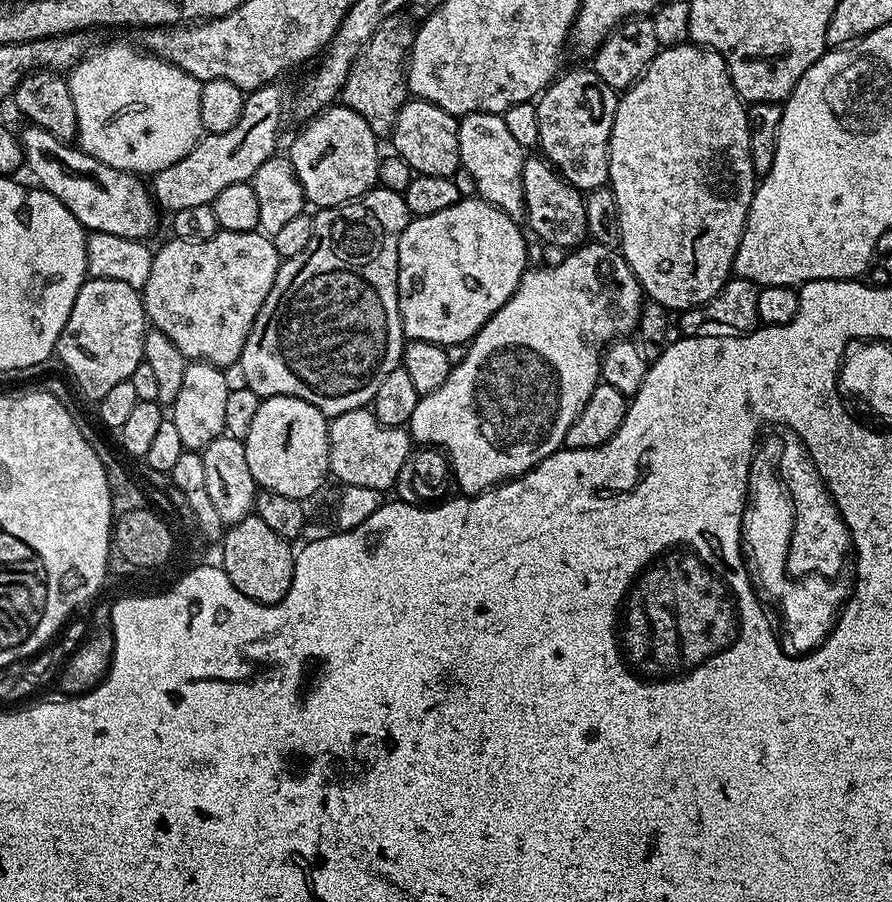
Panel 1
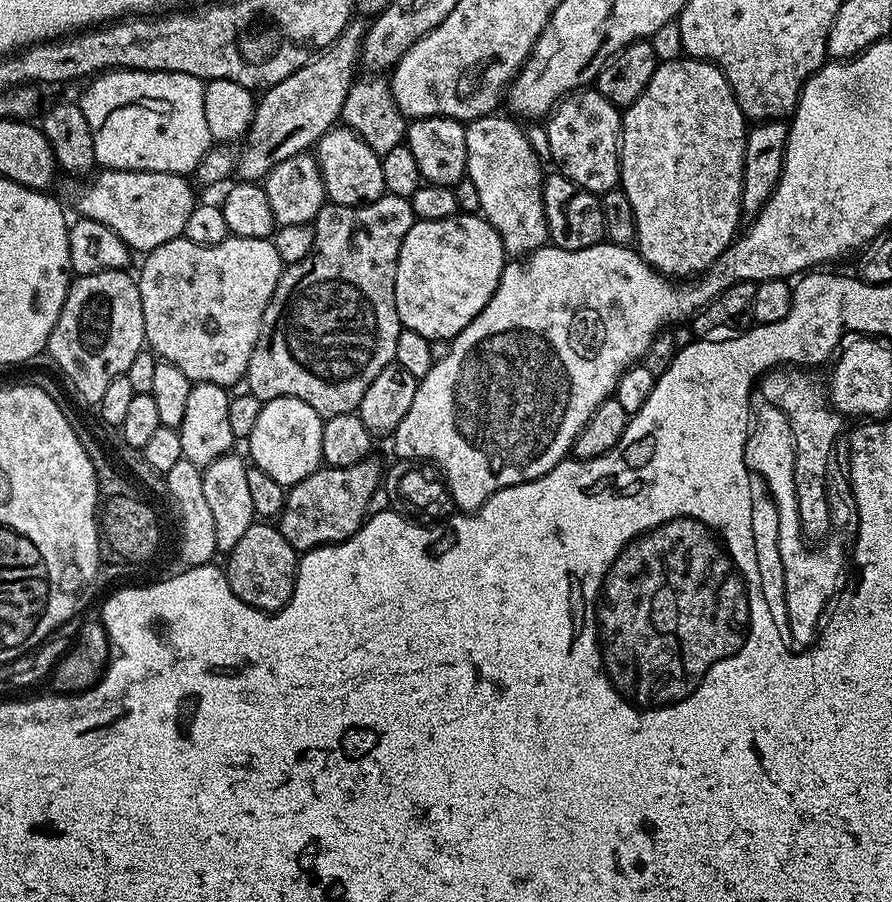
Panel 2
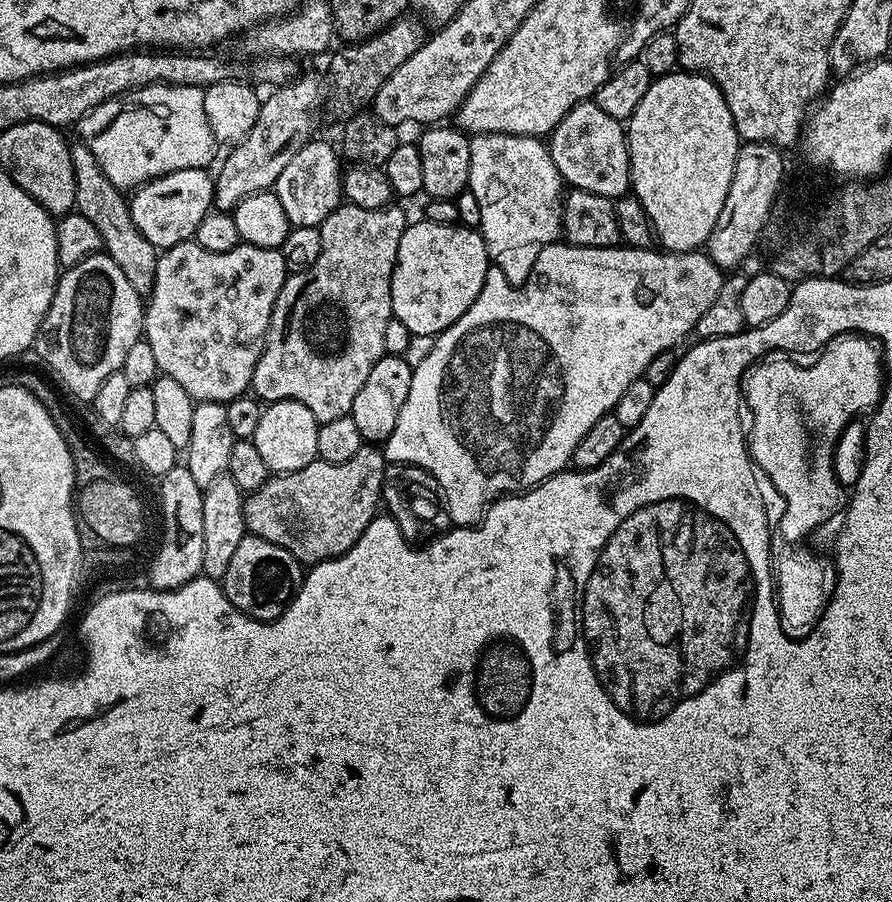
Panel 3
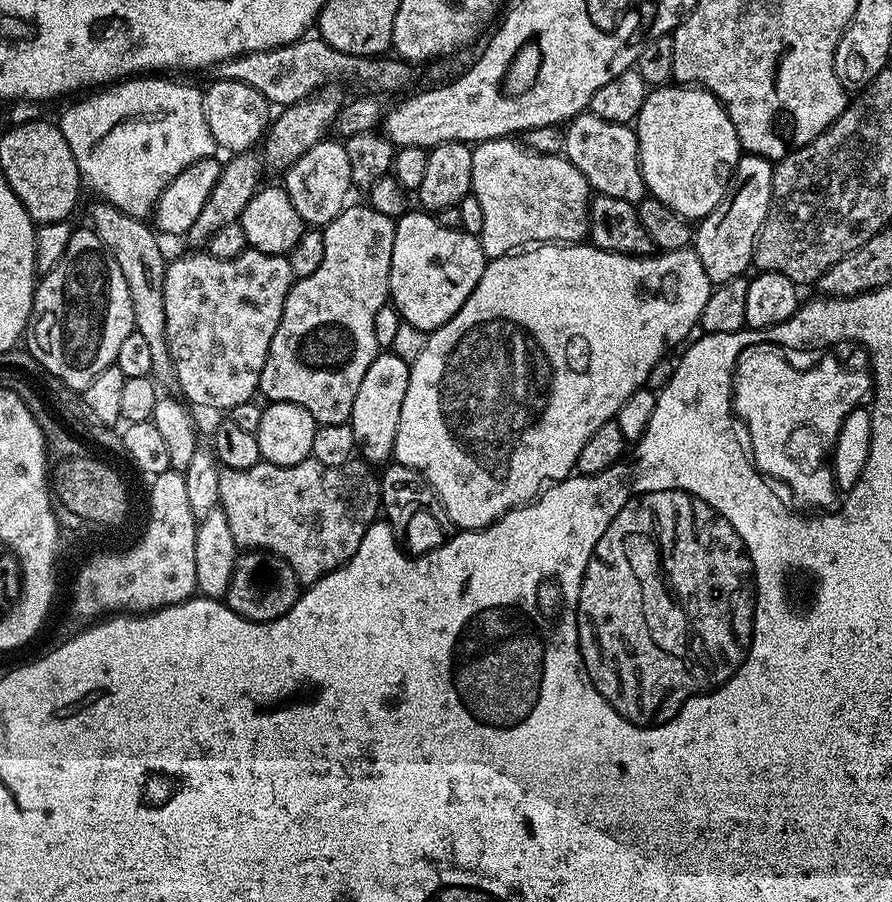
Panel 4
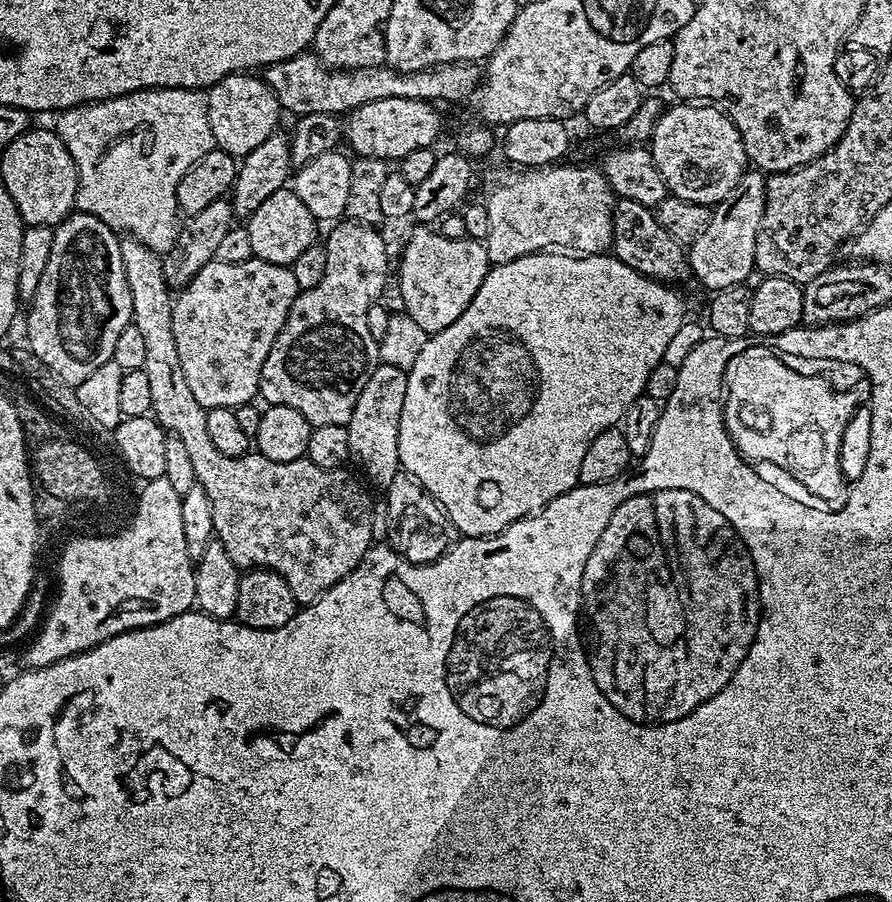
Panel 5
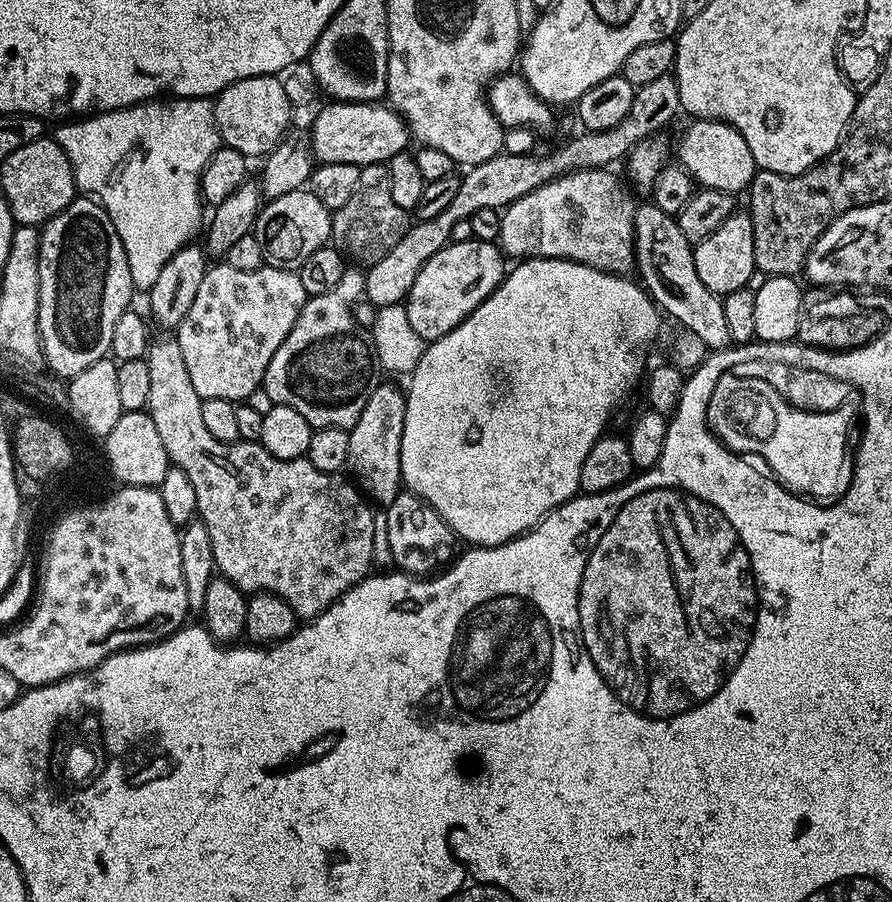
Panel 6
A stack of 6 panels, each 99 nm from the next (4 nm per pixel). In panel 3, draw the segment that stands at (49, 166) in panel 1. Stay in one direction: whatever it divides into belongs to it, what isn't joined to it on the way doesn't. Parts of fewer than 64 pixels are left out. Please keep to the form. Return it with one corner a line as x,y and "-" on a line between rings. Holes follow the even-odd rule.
208,168
174,170
165,176
147,180
135,189
128,200
128,210
134,226
138,226
146,242
150,242
158,250
173,248
195,237
202,218
213,211
215,189
214,176

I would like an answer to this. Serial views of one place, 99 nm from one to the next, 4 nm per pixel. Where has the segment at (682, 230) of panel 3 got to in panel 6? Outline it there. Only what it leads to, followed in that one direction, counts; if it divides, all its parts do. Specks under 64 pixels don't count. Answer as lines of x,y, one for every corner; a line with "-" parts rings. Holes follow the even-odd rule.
696,118
691,123
681,134
680,145
677,148
675,145
674,148
674,156
680,167
692,176
700,188
713,188
733,194
743,193
751,185
758,171
754,154
750,154
750,146
746,146
746,138
742,138
738,130
721,120

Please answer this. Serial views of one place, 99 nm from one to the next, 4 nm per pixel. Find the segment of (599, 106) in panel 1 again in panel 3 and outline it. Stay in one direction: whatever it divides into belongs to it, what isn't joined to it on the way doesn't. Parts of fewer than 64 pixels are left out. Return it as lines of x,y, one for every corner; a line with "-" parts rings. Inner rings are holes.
595,102
574,106
558,122
547,141
548,153
558,166
558,174
569,189
586,190
590,194
605,196
610,201
629,195
632,171
628,157
628,133
619,120
610,118

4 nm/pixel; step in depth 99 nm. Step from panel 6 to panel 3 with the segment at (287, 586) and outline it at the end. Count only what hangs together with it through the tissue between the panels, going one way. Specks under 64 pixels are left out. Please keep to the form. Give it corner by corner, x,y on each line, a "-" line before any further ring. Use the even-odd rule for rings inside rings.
76,142
71,145
70,162
74,162
75,211
81,212
98,229
98,234
102,234
103,251
114,258
114,262
118,262
122,274
126,274
126,279
130,281
130,286
134,286
134,290
138,290
142,298
147,297
154,286
158,249
146,242
146,238
142,238
142,232
138,230
138,226
134,226
125,193
113,186
106,174
102,174
102,166
98,166
98,158
90,154
87,144
-
362,446
358,454
347,462
326,462
317,458
297,472
269,475
262,487
247,493
244,501
245,529
251,535
266,538
266,542
274,542
274,546
282,546
282,550
294,554
301,565
311,566
323,560
333,560
346,554
346,550
350,550
350,546
362,538
366,526
370,526
372,519
378,515
385,475
384,453
376,446

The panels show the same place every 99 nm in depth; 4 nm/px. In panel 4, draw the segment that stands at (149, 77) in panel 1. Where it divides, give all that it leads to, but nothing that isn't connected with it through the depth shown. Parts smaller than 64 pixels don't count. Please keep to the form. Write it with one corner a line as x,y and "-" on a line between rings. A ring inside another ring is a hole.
128,78
89,96
92,96
89,100
82,100
66,109
58,119
58,127
74,154
83,183
101,192
107,203
126,214
151,217
156,200
174,177
182,174
186,166
217,155
216,139
210,134
206,122
201,89
175,84
172,78

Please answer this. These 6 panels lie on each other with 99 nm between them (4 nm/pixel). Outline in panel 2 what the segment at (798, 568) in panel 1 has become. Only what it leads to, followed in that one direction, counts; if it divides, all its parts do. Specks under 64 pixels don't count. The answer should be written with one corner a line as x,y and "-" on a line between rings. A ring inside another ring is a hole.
776,370
771,374
765,375
759,381
758,392
764,395
763,399
782,410
787,414
790,422
791,433
794,434
795,442
795,496
798,498
798,510
801,531
807,539
816,540
822,537
832,526
831,508
828,502
828,466
832,456
834,442
840,432
840,426
844,422
843,417
835,409
827,406
826,396
818,389
812,388
812,380
804,370

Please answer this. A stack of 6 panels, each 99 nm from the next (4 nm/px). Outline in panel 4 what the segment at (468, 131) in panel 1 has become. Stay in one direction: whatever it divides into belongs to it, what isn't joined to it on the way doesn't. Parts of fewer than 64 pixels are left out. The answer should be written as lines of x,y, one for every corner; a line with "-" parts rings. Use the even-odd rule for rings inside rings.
501,138
498,140
481,140
472,148
472,161
474,170
472,171
472,190
471,195
478,198
482,205
482,230
480,231
480,245
484,251
485,257
495,258
515,253
525,246
539,246
542,244
575,244
583,241
588,235
588,206
594,195
592,187
582,178
582,172
569,160
565,160
563,155
548,155
546,153
536,153
529,151
523,143
517,142
512,138

